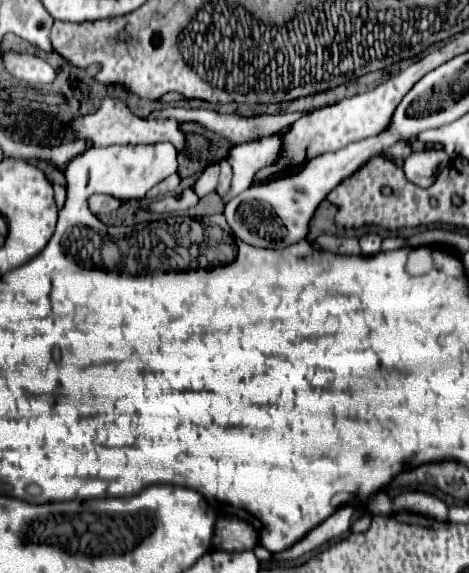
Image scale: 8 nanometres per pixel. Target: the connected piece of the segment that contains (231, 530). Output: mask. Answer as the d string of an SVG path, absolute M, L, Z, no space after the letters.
M219 516L215 522L213 548L225 552L243 552L253 550L259 542L255 528L251 528L245 520L237 516Z

